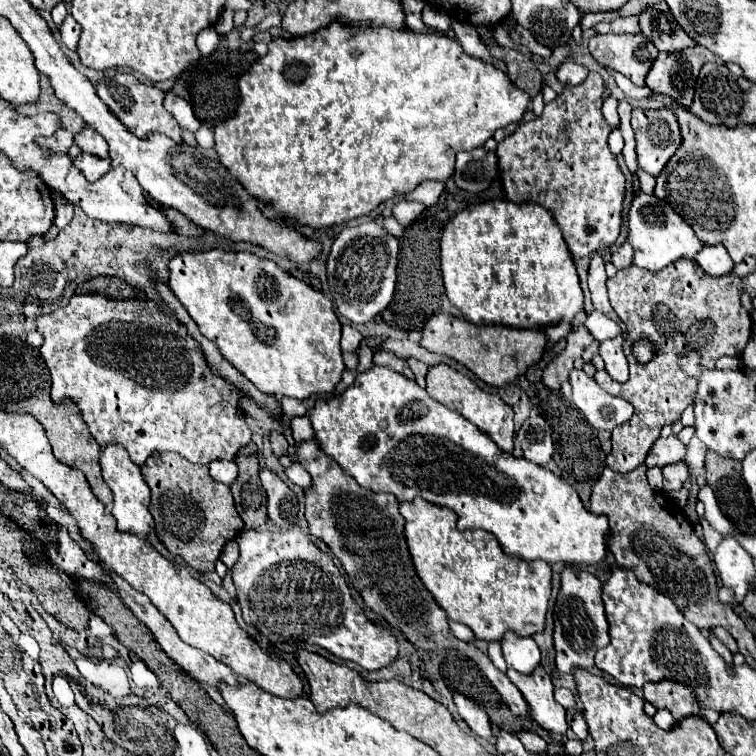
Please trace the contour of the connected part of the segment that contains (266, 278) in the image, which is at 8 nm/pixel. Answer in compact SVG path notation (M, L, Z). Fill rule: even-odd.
M183 252L171 258L167 268L171 292L193 316L201 334L213 340L223 356L261 392L303 400L313 394L329 394L335 390L345 370L339 348L341 324L333 312L331 300L321 292L281 270L275 262L251 252Z

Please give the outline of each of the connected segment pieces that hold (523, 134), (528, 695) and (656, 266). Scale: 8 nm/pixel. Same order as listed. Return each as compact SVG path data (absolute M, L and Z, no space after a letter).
M589 72L583 84L565 86L563 94L545 106L541 118L521 124L497 146L501 180L507 198L513 202L531 200L547 208L553 214L555 224L561 228L573 258L583 258L597 250L611 248L623 224L623 198L627 190L627 180L607 146L607 136L611 128L601 114L603 90L605 86L601 76L597 72Z
M539 666L531 676L523 676L513 668L507 668L507 676L519 688L529 704L529 716L551 734L565 734L567 720L565 708L553 696L553 682L549 674Z
M637 194L629 210L627 226L629 226L629 244L635 248L633 264L637 268L657 272L681 258L695 260L697 254L703 250L703 242L695 236L693 228L667 202L659 200L657 196Z

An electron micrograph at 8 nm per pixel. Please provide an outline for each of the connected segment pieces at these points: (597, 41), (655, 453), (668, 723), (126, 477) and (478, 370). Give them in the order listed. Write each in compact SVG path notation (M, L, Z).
M595 34L589 52L601 66L625 74L635 86L645 86L645 76L659 54L643 34Z
M671 434L669 438L659 438L647 458L645 458L645 466L647 468L653 468L653 466L667 466L667 464L673 464L673 462L681 462L685 458L685 444L675 436Z
M657 710L657 714L653 716L653 720L655 720L655 724L659 728L671 728L675 724L675 720L673 720L673 716L671 716L669 710Z
M111 446L111 448L101 448L101 470L103 470L103 480L107 482L107 486L111 488L115 500L113 500L113 516L117 520L117 530L119 532L131 532L135 536L139 536L141 540L147 540L151 530L155 530L155 522L153 522L153 516L151 516L151 510L149 510L149 504L151 504L151 492L149 492L149 486L147 482L143 480L141 472L139 472L139 466L135 466L125 448L119 448L119 446Z
M437 312L423 326L421 344L431 352L445 354L461 362L489 386L503 386L507 382L513 382L521 374L525 374L531 366L535 366L543 358L549 338L543 330L519 330L519 328L507 328L507 326L477 326L463 318L455 318L447 312Z

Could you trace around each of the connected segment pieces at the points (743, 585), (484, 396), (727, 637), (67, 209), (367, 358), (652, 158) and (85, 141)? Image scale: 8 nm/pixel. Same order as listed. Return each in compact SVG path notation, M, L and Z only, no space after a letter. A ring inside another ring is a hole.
M725 538L715 550L713 560L719 570L721 582L735 590L735 600L741 604L755 586L753 556L735 538Z
M437 364L437 366L429 368L425 390L431 398L435 398L441 404L445 404L447 408L463 414L469 422L473 422L477 428L487 432L503 452L513 450L513 434L515 434L515 430L513 430L513 408L509 404L505 404L499 396L483 392L473 380L469 380L465 374L453 370L447 364Z
M717 626L717 628L713 628L713 630L709 632L709 636L719 638L719 640L721 640L721 642L723 642L723 644L725 644L725 646L727 646L727 648L733 652L733 654L737 654L737 652L739 652L735 638L733 638L733 636L731 636L731 634L729 634L725 628L719 628L719 626Z
M66 204L55 207L55 220L54 224L57 228L65 228L71 218L74 215L74 206L72 204Z
M361 346L357 350L357 358L359 358L357 372L365 372L365 370L369 370L373 366L373 354L375 354L375 350L369 348L369 346Z
M665 108L633 110L631 126L635 128L639 166L647 174L659 176L659 172L667 166L667 162L683 144L675 112Z
M83 128L81 134L75 134L75 144L93 156L101 156L101 158L109 158L109 150L107 150L107 142L103 140L103 136L99 136L93 128Z

